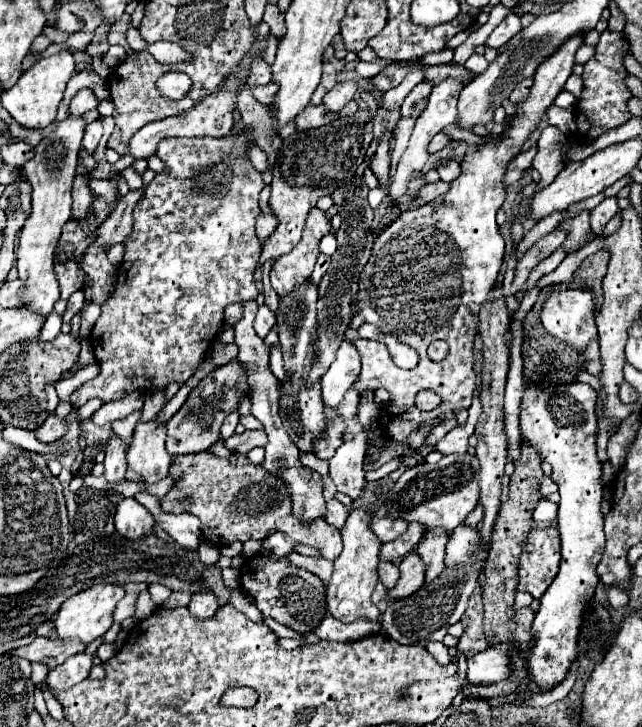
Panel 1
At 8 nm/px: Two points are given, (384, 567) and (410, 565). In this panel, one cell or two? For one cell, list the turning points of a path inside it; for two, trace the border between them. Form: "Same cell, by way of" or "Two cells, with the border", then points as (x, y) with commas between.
Two cells, with the border (389, 589), (394, 588), (396, 586), (396, 583), (398, 583), (398, 579), (400, 576), (398, 563)

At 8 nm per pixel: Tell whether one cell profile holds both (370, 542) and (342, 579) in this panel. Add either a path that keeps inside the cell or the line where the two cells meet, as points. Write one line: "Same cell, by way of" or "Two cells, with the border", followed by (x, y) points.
Same cell, by way of (351, 567)

